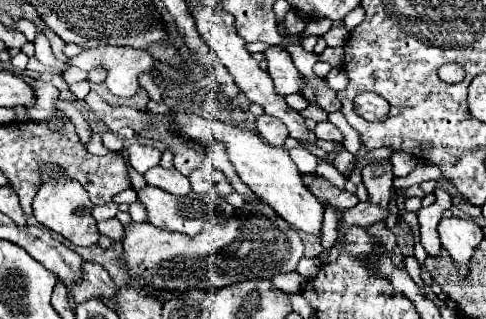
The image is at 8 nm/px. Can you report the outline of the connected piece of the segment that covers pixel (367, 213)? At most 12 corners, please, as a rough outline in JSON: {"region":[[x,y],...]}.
{"region":[[358,203],[344,211],[342,227],[368,227],[386,221],[390,207],[374,203]]}

